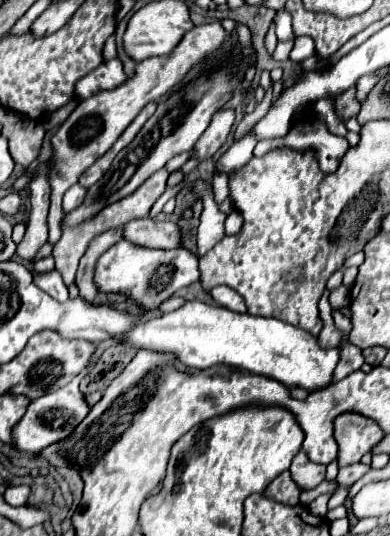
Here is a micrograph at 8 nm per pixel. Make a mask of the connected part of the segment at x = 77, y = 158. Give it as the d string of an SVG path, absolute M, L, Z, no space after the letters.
M216 20L208 25L196 25L182 37L182 41L176 45L170 57L144 59L136 63L134 75L130 75L120 87L112 91L98 91L96 95L78 103L78 107L68 115L68 119L60 125L60 129L52 137L54 157L52 157L52 175L50 175L51 194L48 212L48 241L50 243L56 243L62 235L60 219L64 215L64 209L62 209L64 191L72 187L78 181L78 177L116 143L122 131L150 101L158 101L160 97L168 95L176 85L184 81L184 77L188 75L192 67L196 67L208 55L214 55L218 49L222 49L232 37L234 33L226 31L220 21Z

